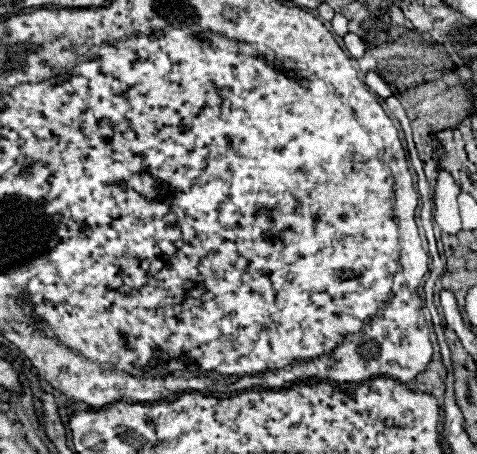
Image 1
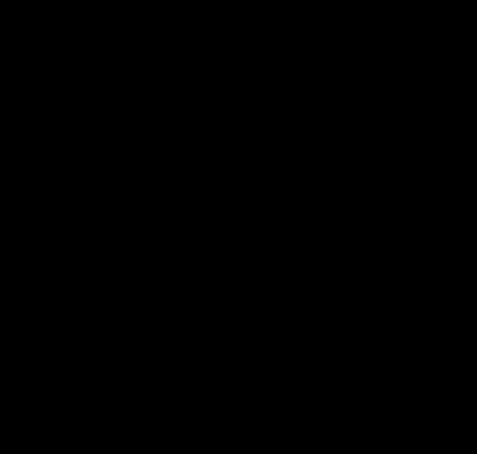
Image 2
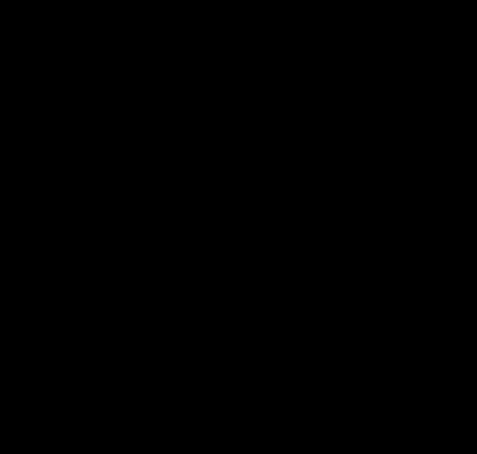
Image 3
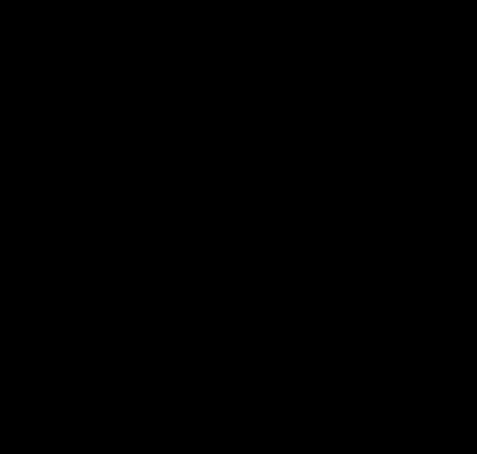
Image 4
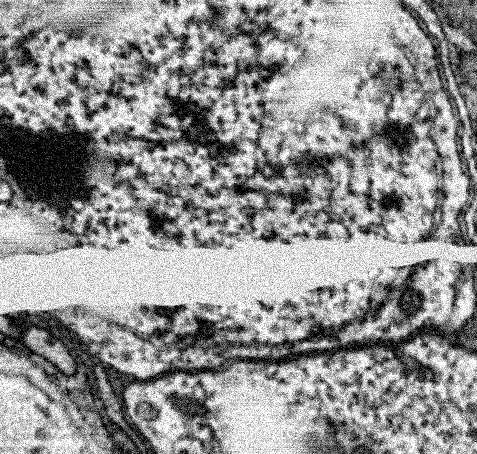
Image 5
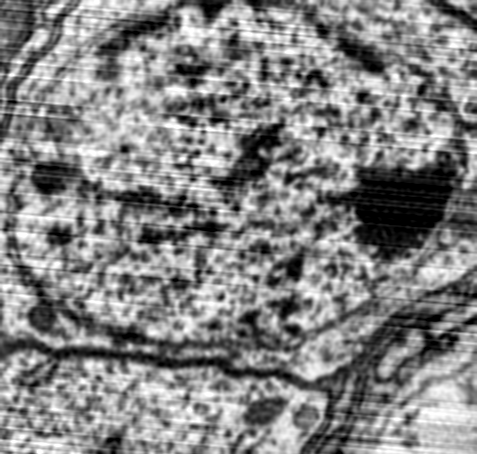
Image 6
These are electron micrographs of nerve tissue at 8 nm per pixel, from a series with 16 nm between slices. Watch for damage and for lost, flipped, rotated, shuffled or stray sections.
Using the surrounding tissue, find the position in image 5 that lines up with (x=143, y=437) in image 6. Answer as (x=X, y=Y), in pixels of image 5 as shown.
(x=310, y=429)

